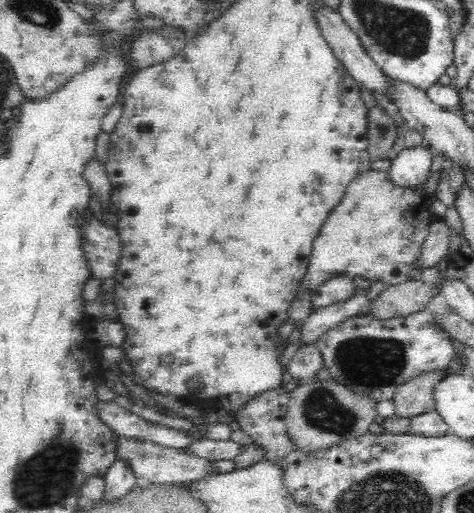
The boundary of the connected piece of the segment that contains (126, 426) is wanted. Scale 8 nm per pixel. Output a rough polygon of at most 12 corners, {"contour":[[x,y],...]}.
{"contour":[[112,401],[97,414],[116,435],[184,451],[196,441]]}

